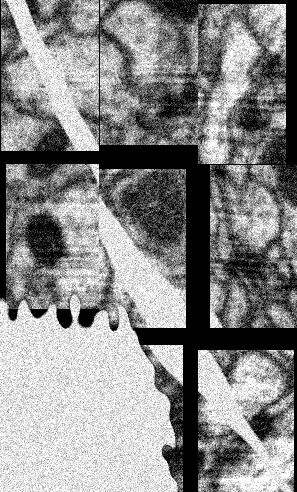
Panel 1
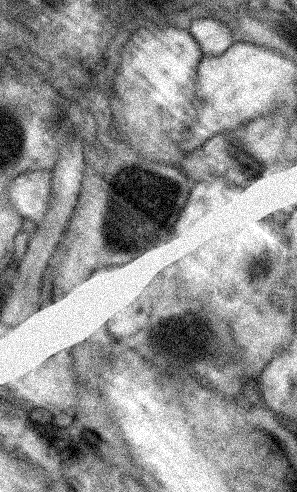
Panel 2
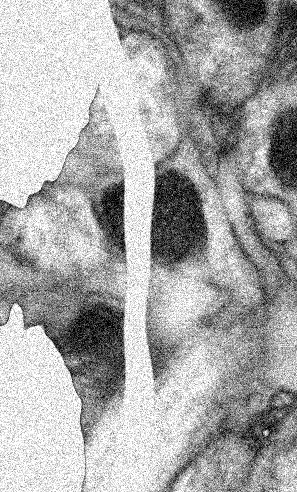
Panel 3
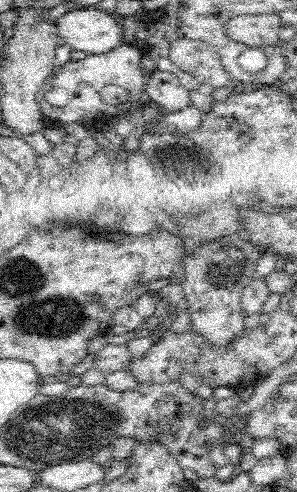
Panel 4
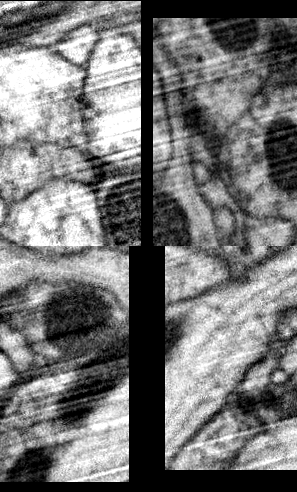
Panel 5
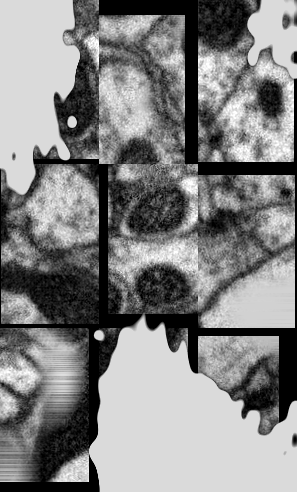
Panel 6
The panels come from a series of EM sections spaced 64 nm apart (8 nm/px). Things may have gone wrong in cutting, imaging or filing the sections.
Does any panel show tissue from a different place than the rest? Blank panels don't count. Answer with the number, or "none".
4

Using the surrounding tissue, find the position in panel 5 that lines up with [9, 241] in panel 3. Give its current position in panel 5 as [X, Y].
[18, 240]

